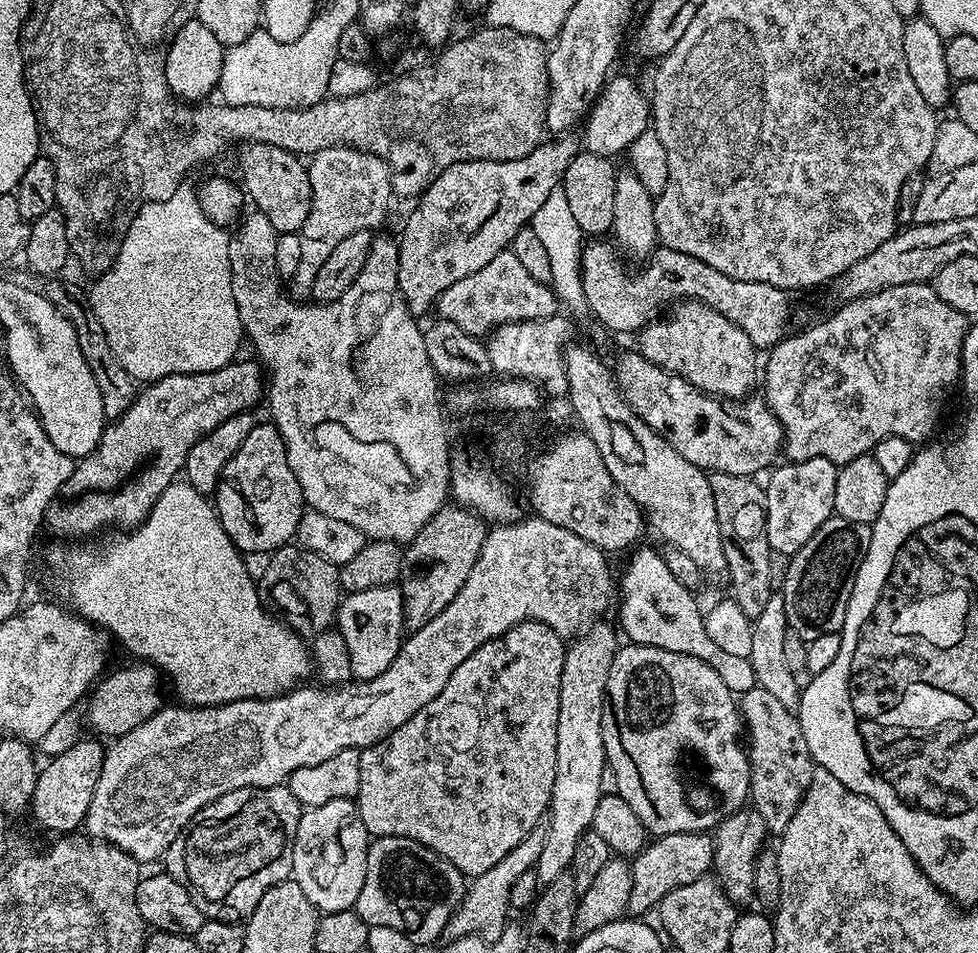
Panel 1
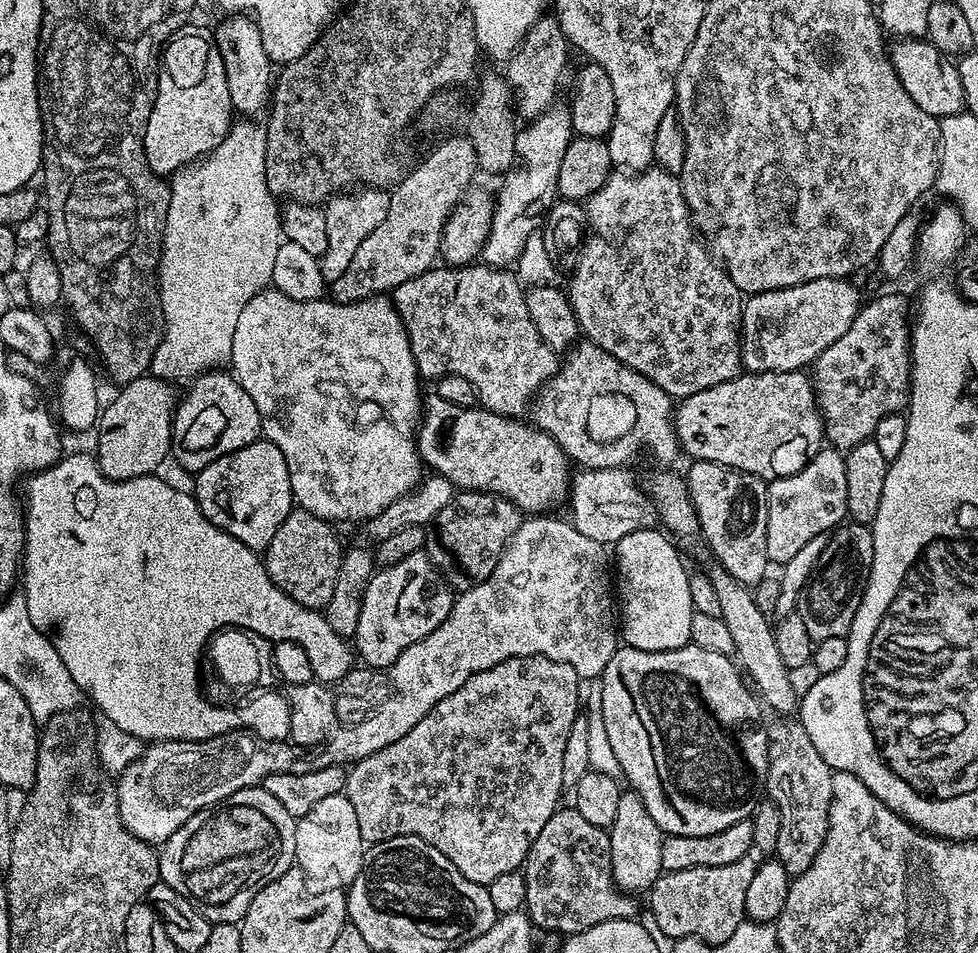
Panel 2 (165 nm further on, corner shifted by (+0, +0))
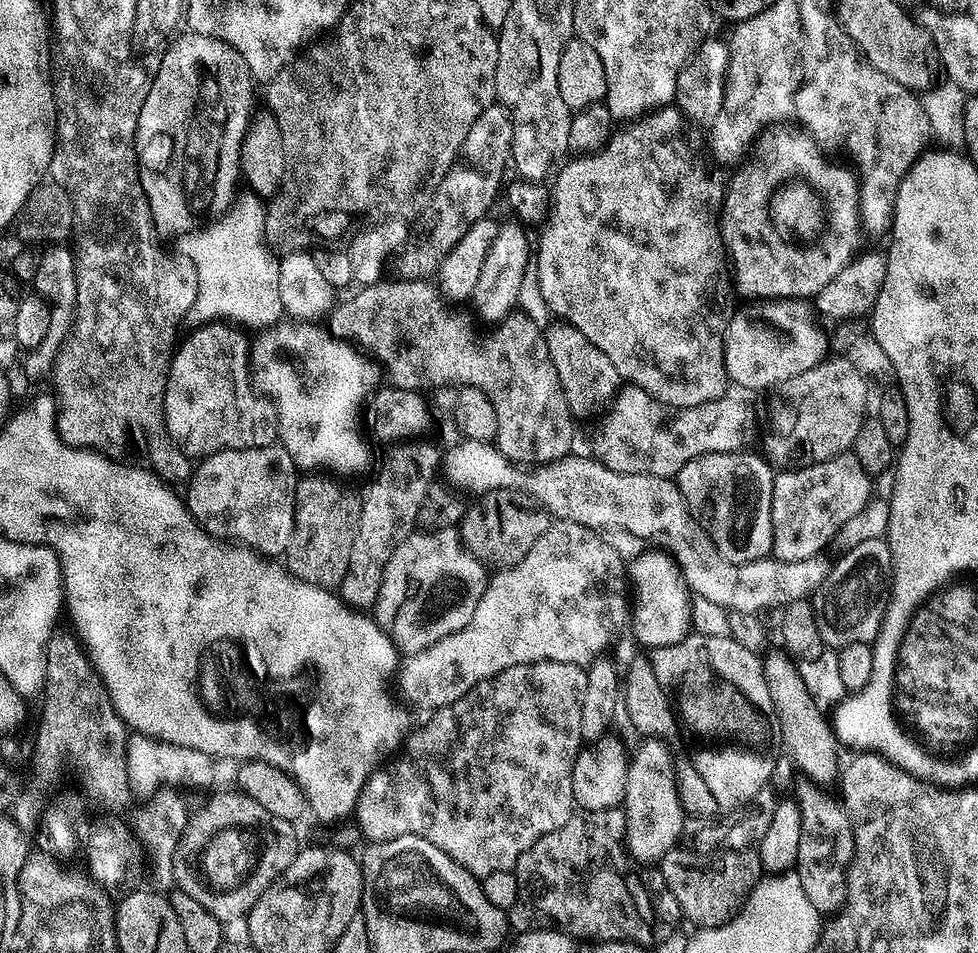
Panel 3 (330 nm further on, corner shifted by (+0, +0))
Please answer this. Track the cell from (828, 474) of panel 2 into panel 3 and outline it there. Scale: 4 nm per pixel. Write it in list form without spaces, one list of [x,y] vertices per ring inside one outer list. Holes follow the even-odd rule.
[[[851,454],[806,464],[803,468],[777,471],[772,482],[772,556],[782,562],[798,562],[821,555],[824,547],[835,541],[842,526],[846,526],[846,522],[850,522],[850,518],[854,518],[873,499],[872,480],[873,477],[858,462],[858,458]]]

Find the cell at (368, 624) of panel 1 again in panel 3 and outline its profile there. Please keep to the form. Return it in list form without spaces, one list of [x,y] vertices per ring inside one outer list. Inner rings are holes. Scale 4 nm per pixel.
[[[455,527],[414,530],[386,562],[374,619],[404,656],[413,656],[472,621],[489,579],[489,569],[464,547]]]

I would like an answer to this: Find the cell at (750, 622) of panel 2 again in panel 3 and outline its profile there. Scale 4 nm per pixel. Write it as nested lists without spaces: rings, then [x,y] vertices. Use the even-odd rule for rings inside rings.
[[[769,651],[767,656],[763,659],[764,677],[766,678],[766,686],[770,690],[770,698],[774,702],[774,710],[776,717],[780,723],[780,743],[783,751],[788,751],[788,756],[797,764],[798,767],[804,771],[803,775],[811,780],[816,786],[827,786],[831,780],[835,781],[842,772],[842,759],[836,753],[836,746],[838,747],[837,733],[828,726],[824,721],[824,716],[821,709],[818,707],[816,701],[807,694],[806,686],[803,685],[800,677],[800,669],[783,651],[777,652]]]

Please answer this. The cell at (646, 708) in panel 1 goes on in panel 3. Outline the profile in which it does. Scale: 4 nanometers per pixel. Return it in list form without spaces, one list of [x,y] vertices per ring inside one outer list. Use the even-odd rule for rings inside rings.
[[[688,634],[674,645],[637,655],[626,668],[622,700],[626,708],[628,704],[628,716],[634,727],[641,728],[644,734],[655,734],[678,750],[674,756],[676,779],[687,799],[689,796],[696,800],[705,792],[700,800],[702,807],[732,814],[769,787],[768,779],[776,768],[776,748],[778,752],[781,747],[780,723],[766,686],[761,657],[746,650],[746,646],[738,646],[731,636],[710,638]]]

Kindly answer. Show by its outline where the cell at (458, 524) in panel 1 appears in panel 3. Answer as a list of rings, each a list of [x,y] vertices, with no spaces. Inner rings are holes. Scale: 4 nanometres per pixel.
[[[503,488],[490,490],[479,497],[477,504],[469,503],[464,513],[464,519],[458,525],[464,547],[480,559],[485,566],[499,570],[509,568],[530,551],[530,546],[546,534],[550,523],[550,513],[527,492],[519,488]]]

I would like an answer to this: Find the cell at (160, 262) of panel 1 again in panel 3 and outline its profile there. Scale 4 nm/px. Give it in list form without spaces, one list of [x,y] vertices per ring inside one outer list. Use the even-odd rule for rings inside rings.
[[[245,196],[226,215],[187,237],[186,255],[198,270],[198,294],[187,315],[189,321],[193,320],[193,325],[229,318],[249,329],[267,330],[285,319],[282,297],[278,294],[280,266],[264,242],[266,208],[260,197]]]

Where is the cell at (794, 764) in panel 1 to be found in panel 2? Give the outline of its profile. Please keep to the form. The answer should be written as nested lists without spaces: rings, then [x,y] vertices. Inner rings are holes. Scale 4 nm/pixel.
[[[776,718],[767,725],[768,729],[768,783],[767,799],[773,800],[778,806],[778,814],[782,814],[782,830],[778,838],[778,846],[774,853],[775,859],[786,866],[789,877],[801,876],[810,870],[810,862],[818,858],[818,850],[822,850],[822,842],[828,833],[828,811],[830,810],[830,782],[833,769],[814,750],[814,742],[810,742],[810,734],[801,726],[796,718]]]

